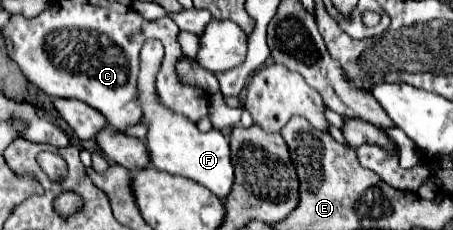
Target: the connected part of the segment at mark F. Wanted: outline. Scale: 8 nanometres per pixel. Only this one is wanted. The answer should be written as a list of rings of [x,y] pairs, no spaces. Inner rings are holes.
[[[148,41],[140,53],[142,71],[138,77],[138,89],[140,89],[138,99],[144,107],[144,123],[148,125],[146,147],[150,151],[152,165],[170,175],[188,177],[188,179],[208,187],[220,199],[224,199],[230,193],[232,183],[234,183],[234,165],[232,165],[232,157],[230,157],[228,137],[218,129],[200,133],[196,129],[196,123],[192,123],[186,117],[176,115],[170,109],[166,109],[164,105],[160,105],[160,101],[156,99],[156,93],[154,93],[154,77],[160,69],[162,55],[164,55],[164,49],[162,49],[160,41]]]

